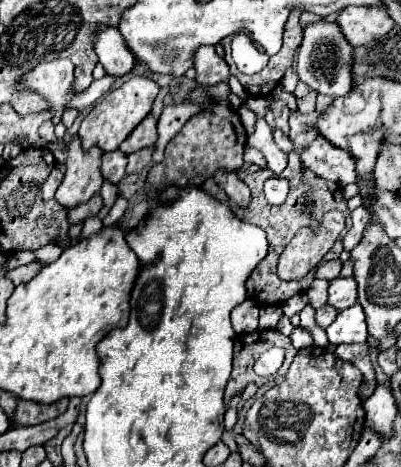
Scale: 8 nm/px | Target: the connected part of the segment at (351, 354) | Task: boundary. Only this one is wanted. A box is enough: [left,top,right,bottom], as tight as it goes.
[334,344,376,398]

